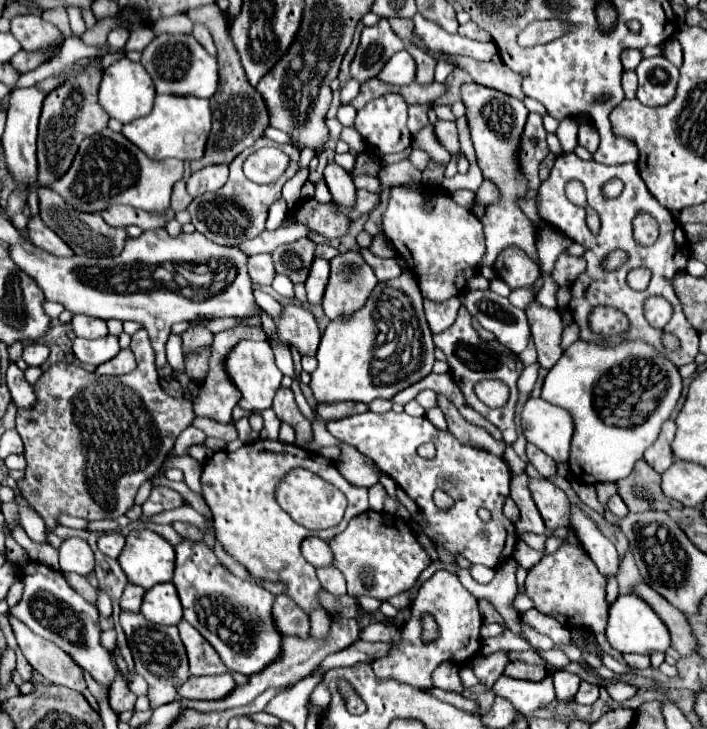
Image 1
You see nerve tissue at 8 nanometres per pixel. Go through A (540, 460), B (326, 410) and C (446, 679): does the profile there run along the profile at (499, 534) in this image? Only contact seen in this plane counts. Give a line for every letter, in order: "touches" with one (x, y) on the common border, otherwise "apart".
A: apart
B: touches (347, 416)
C: apart

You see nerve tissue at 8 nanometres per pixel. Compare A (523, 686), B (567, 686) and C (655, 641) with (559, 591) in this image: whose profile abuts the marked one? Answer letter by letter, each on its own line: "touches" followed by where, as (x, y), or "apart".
A: apart
B: apart
C: touches (607, 618)

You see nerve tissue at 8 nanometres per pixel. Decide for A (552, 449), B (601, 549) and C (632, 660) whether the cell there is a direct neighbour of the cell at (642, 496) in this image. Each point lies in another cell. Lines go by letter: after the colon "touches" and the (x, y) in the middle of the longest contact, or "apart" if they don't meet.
A: apart
B: apart
C: apart

